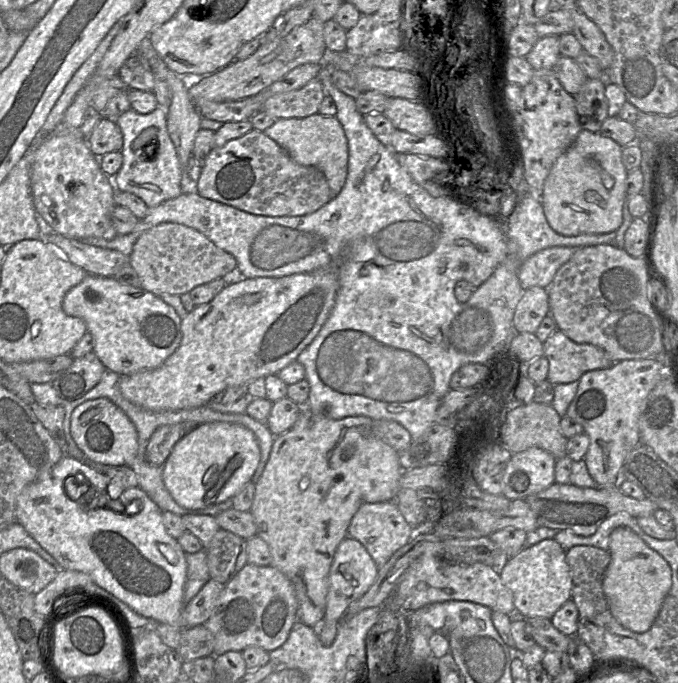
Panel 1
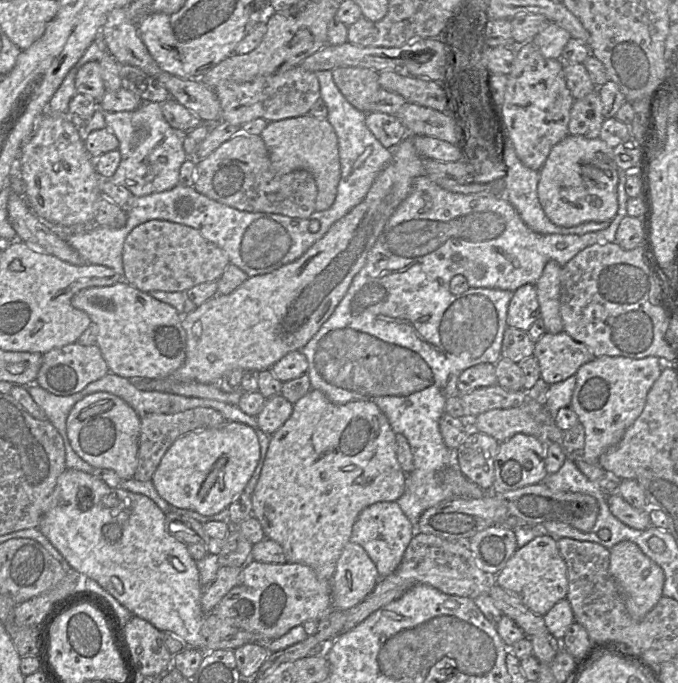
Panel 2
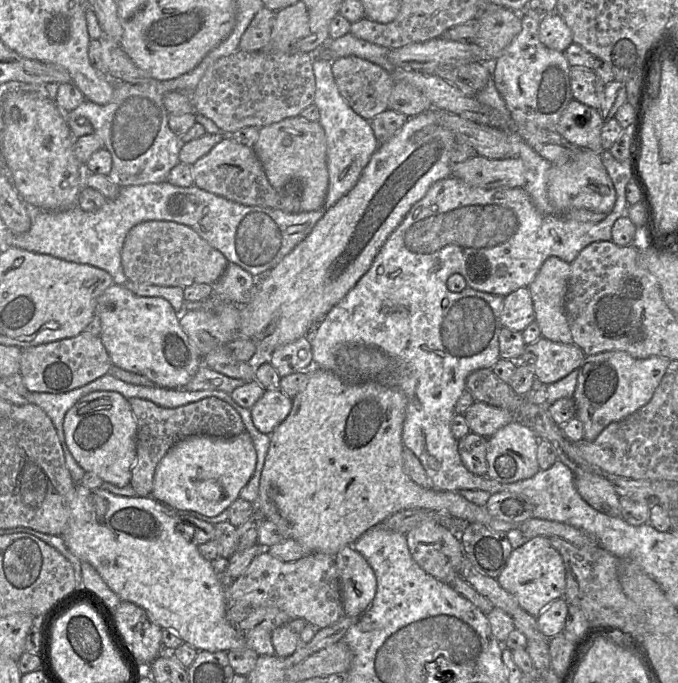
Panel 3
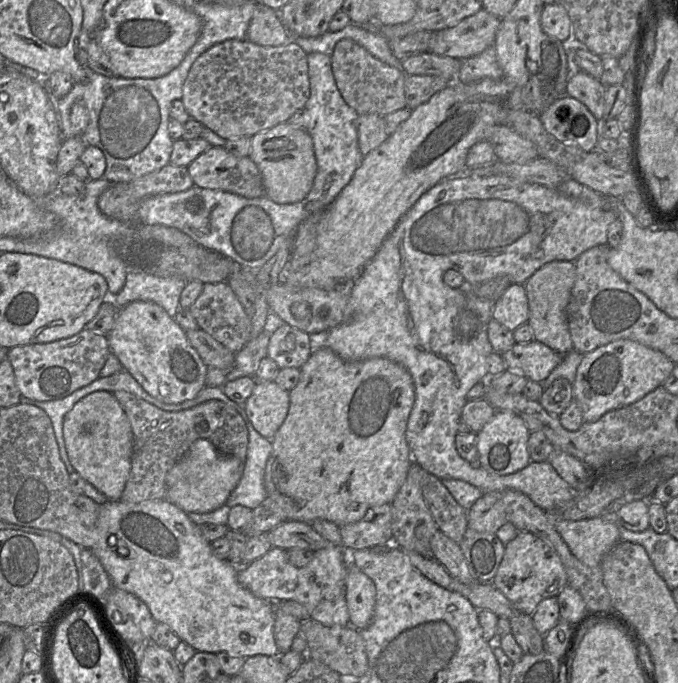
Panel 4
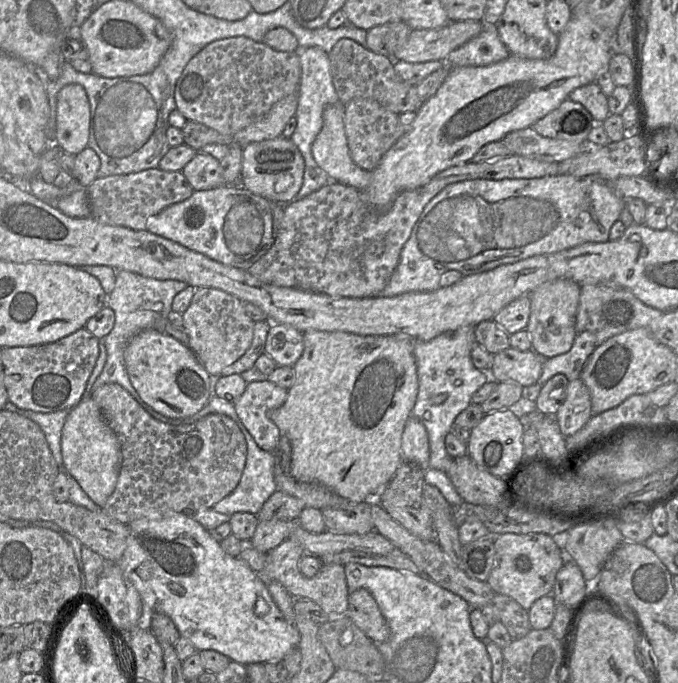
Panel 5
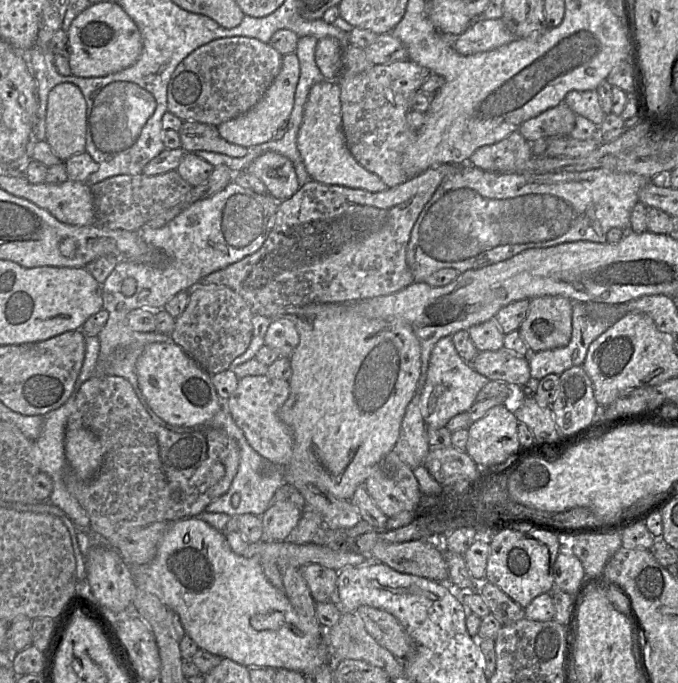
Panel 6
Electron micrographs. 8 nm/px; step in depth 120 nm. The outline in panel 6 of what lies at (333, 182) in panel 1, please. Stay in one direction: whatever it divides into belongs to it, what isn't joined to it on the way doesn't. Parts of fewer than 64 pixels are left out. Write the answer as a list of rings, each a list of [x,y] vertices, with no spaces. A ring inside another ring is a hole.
[[[266,152],[246,169],[266,185],[268,193],[278,201],[292,197],[300,188],[293,163],[277,152]]]

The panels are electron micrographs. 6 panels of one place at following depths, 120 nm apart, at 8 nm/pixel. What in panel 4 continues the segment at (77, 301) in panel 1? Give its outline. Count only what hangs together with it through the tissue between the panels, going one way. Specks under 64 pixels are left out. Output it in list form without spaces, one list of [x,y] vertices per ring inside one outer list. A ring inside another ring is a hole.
[[[134,301],[118,309],[107,340],[123,370],[160,402],[178,404],[194,398],[205,387],[208,367],[190,344],[183,328],[153,302]]]

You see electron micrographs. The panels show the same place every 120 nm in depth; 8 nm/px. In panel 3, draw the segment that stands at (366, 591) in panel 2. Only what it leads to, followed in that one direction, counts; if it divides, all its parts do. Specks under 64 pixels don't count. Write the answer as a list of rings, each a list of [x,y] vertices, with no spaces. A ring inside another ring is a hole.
[[[352,545],[334,557],[338,569],[344,613],[360,617],[372,604],[377,592],[375,573],[367,560]]]

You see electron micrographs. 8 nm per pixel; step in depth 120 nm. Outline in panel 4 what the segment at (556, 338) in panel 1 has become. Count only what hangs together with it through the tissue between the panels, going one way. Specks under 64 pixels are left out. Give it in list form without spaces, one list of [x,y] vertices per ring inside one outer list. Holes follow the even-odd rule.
[[[532,340],[524,344],[515,343],[501,357],[506,370],[518,371],[528,380],[540,382],[562,361],[565,354]]]

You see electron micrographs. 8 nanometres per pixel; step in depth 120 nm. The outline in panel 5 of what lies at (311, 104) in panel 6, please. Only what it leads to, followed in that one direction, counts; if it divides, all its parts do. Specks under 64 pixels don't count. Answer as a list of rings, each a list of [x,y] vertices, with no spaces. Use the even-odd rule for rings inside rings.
[[[341,102],[326,106],[323,111],[322,128],[312,143],[312,155],[318,166],[328,174],[332,181],[346,184],[362,191],[369,186],[372,171],[360,168],[352,160],[345,131],[344,115],[344,104]]]

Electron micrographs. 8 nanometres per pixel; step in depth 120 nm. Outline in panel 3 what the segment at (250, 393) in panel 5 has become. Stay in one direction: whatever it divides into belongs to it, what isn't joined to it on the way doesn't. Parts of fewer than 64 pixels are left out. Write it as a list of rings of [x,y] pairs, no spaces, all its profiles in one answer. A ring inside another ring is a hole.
[[[265,390],[251,407],[254,426],[264,434],[271,434],[288,416],[292,408],[292,398],[281,390]]]

